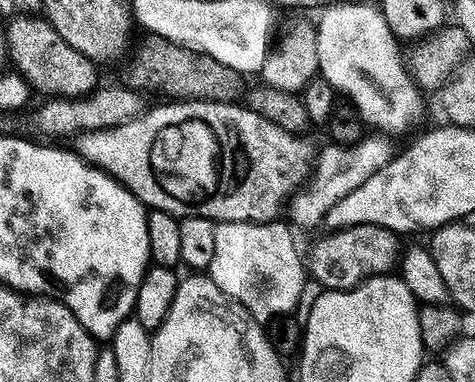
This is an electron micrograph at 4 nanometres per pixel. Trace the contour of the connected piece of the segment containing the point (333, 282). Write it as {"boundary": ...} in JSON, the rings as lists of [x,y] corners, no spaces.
{"boundary":[[[355,224],[349,228],[337,228],[325,231],[325,236],[320,236],[312,244],[312,249],[306,252],[307,275],[317,280],[324,290],[333,292],[347,292],[349,288],[356,288],[363,280],[368,280],[372,276],[387,276],[397,267],[401,258],[402,243],[401,237],[397,233],[391,232],[389,228],[383,228],[377,224]]]}

